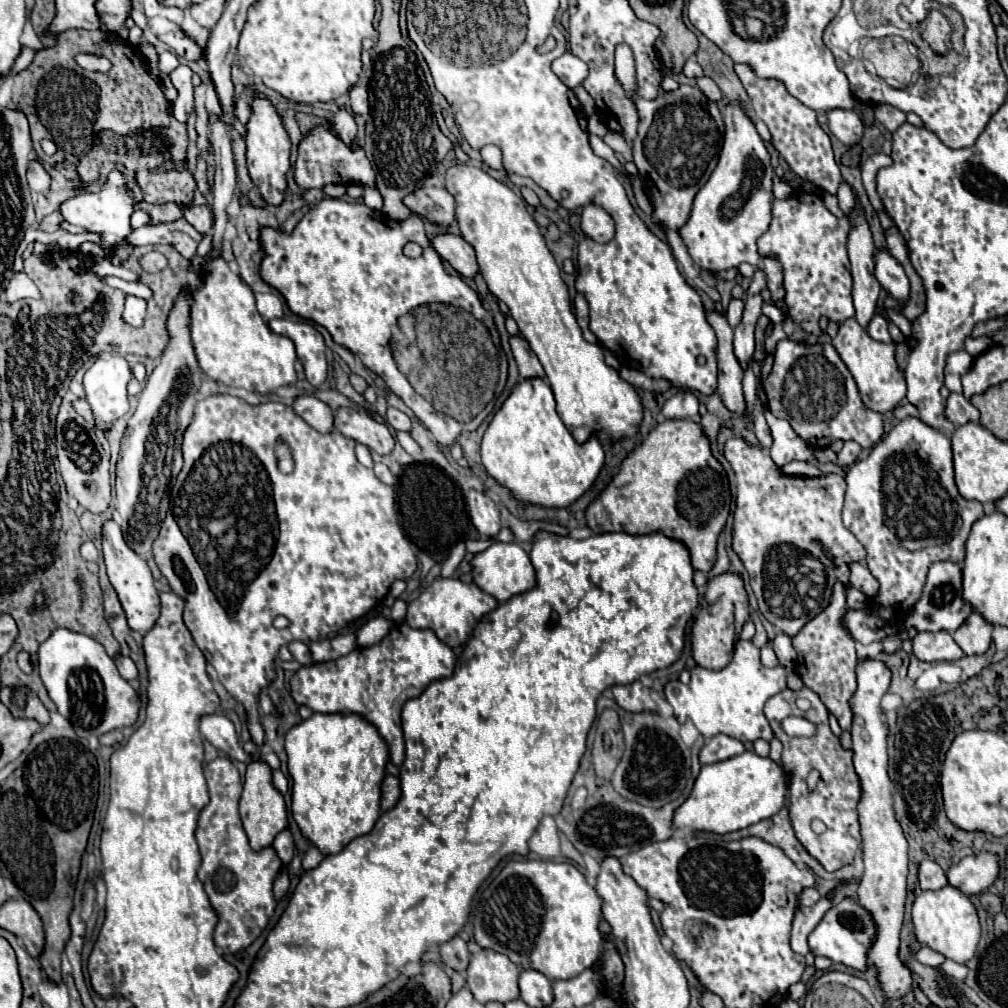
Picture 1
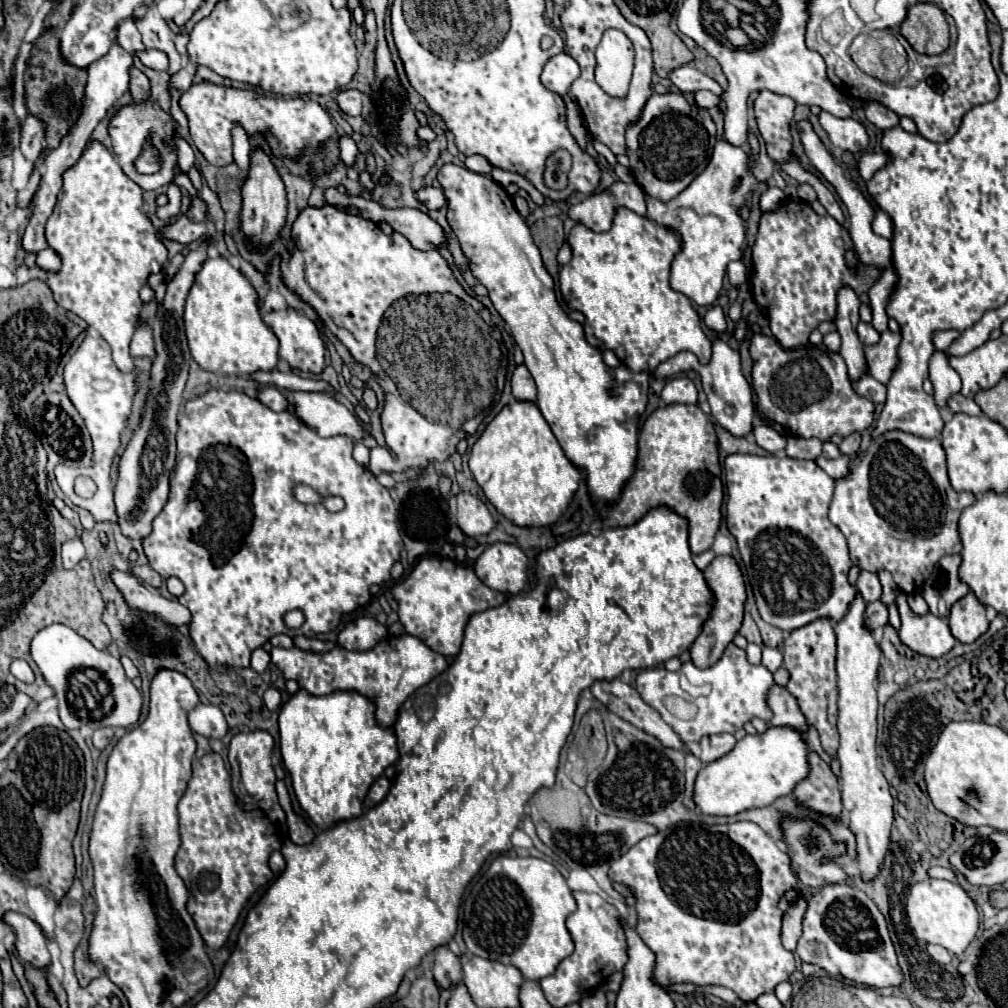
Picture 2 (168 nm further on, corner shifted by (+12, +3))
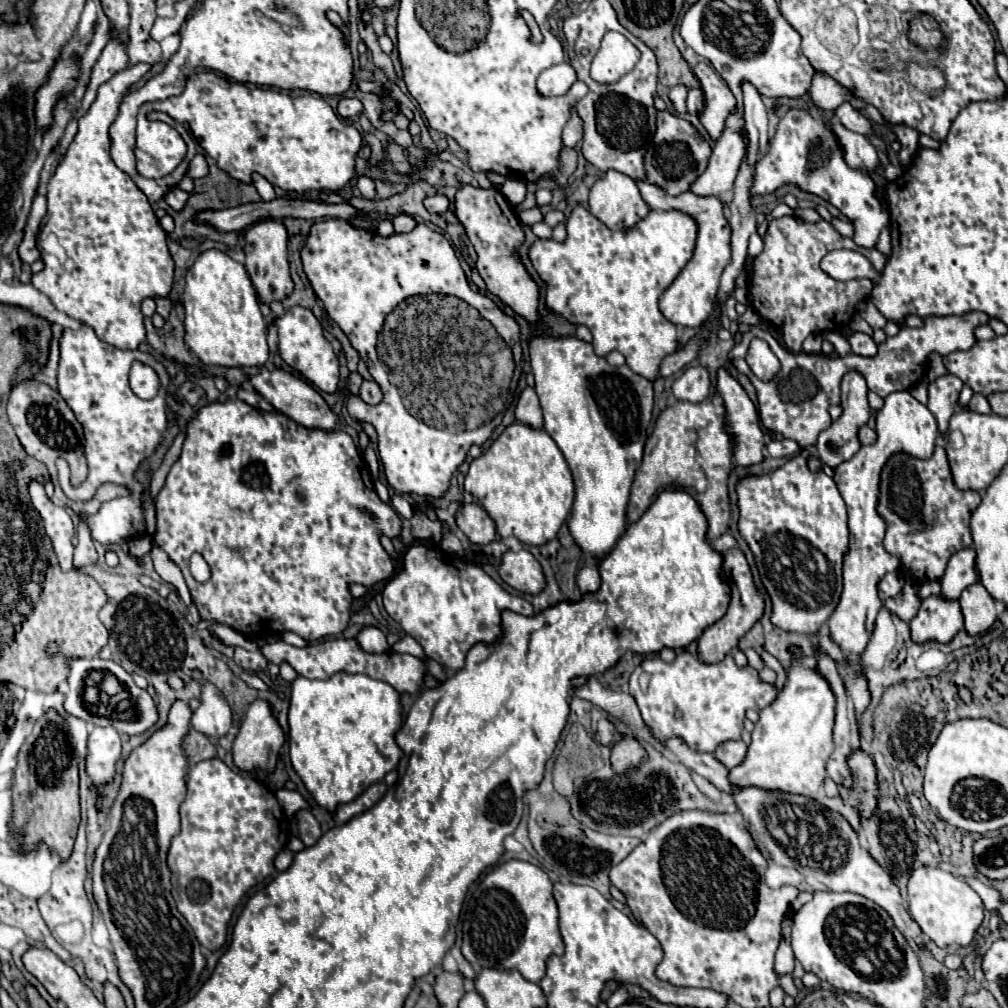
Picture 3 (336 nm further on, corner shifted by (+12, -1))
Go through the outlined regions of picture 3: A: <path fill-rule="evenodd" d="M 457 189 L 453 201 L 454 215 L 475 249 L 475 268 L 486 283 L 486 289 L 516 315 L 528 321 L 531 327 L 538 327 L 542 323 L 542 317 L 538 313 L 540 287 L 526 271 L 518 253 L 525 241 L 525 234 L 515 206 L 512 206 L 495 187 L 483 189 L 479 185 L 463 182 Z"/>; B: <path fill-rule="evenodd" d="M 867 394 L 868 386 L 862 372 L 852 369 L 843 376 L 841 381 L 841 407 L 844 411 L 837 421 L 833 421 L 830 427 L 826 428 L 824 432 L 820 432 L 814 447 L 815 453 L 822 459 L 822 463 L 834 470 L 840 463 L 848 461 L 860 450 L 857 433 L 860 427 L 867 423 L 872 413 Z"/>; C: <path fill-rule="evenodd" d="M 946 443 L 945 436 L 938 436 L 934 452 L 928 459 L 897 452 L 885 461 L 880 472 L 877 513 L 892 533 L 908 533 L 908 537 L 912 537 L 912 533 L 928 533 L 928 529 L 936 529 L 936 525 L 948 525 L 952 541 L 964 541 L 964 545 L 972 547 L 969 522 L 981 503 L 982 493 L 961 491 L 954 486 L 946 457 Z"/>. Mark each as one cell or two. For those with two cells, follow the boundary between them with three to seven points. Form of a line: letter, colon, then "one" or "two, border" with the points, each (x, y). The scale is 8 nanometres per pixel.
A: one
B: one
C: one

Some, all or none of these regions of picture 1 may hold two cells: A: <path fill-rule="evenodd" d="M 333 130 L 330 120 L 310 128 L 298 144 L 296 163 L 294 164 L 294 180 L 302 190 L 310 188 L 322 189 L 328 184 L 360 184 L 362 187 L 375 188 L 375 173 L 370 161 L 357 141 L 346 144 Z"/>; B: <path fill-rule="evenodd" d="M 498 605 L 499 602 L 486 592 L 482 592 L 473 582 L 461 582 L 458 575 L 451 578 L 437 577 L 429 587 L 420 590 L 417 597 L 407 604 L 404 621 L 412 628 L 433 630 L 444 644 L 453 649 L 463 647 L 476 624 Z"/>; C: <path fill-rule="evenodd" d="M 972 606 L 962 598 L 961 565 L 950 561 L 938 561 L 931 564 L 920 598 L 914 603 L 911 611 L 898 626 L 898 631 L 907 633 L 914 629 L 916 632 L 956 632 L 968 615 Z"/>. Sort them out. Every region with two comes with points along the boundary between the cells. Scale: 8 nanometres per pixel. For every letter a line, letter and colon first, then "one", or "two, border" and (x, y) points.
A: one
B: one
C: one

